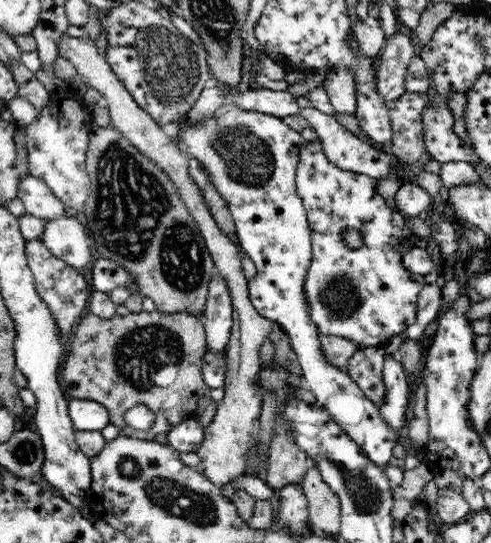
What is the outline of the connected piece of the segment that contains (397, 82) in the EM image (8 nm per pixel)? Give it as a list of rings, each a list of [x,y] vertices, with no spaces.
[[[401,27],[396,35],[390,39],[386,39],[384,48],[380,53],[380,63],[378,64],[376,71],[376,90],[379,94],[384,96],[384,101],[394,101],[398,99],[403,93],[406,93],[404,88],[404,79],[406,79],[406,73],[410,60],[417,54],[417,48],[415,47],[415,39],[412,35],[412,31],[408,27]]]

